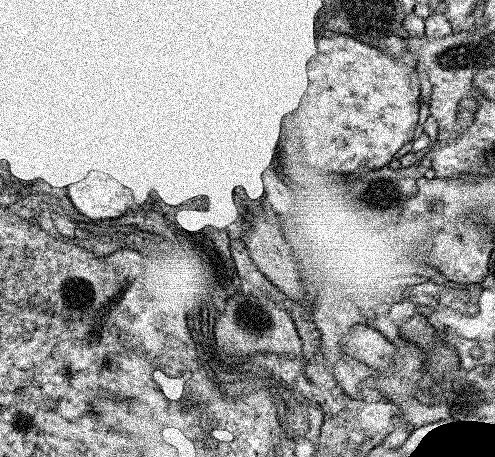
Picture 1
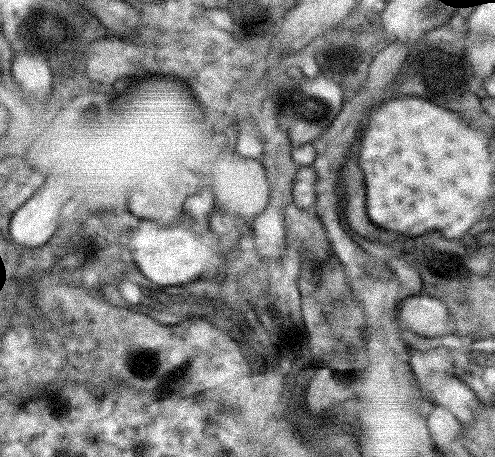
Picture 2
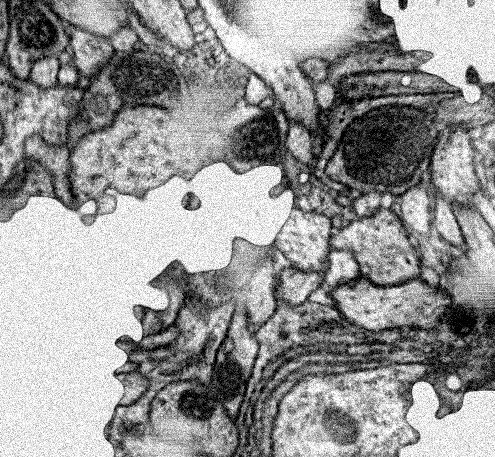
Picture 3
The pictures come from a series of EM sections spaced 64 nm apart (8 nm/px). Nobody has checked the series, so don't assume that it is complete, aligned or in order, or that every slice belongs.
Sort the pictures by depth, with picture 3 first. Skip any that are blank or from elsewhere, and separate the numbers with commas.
3, 2, 1

